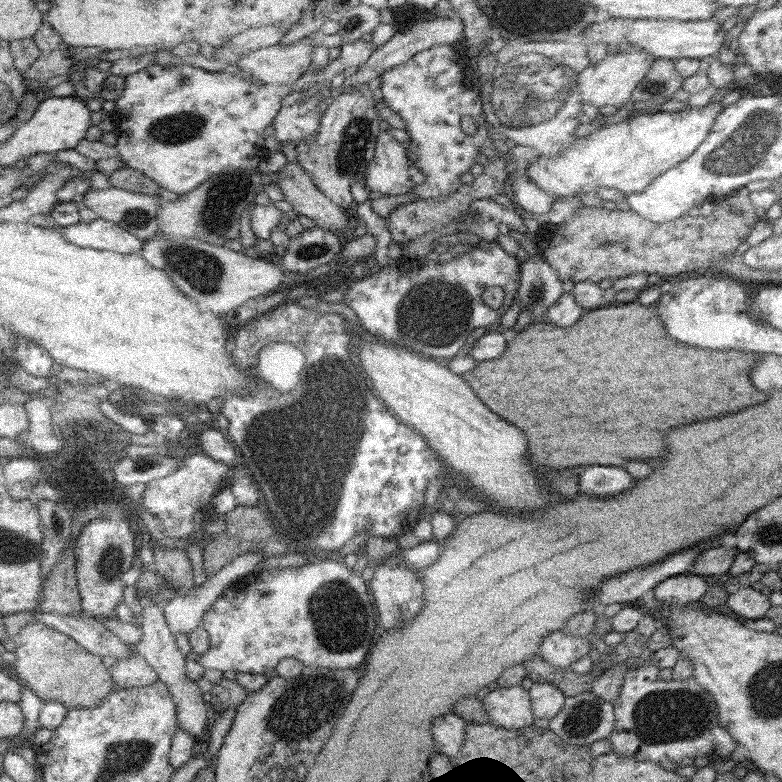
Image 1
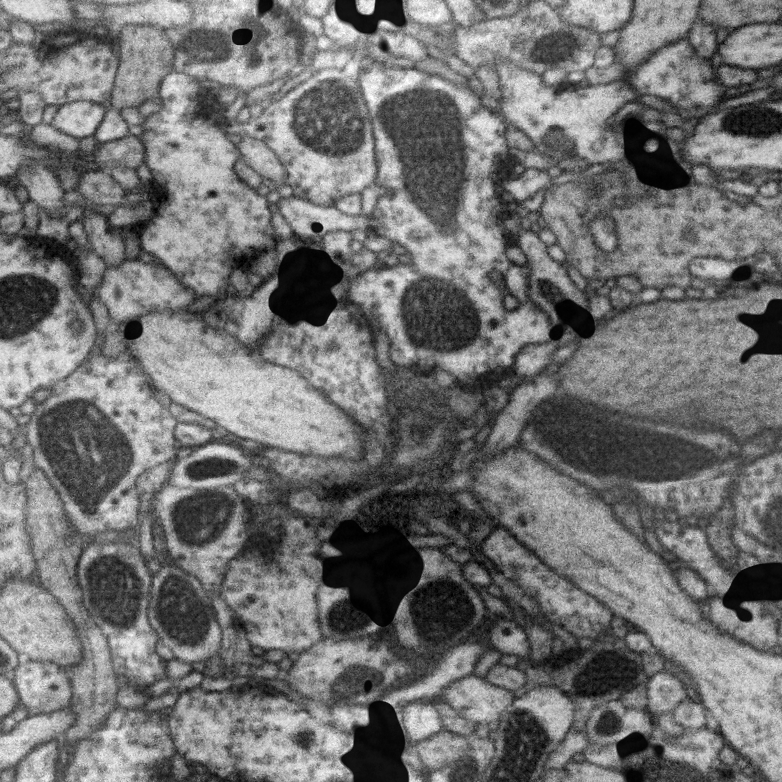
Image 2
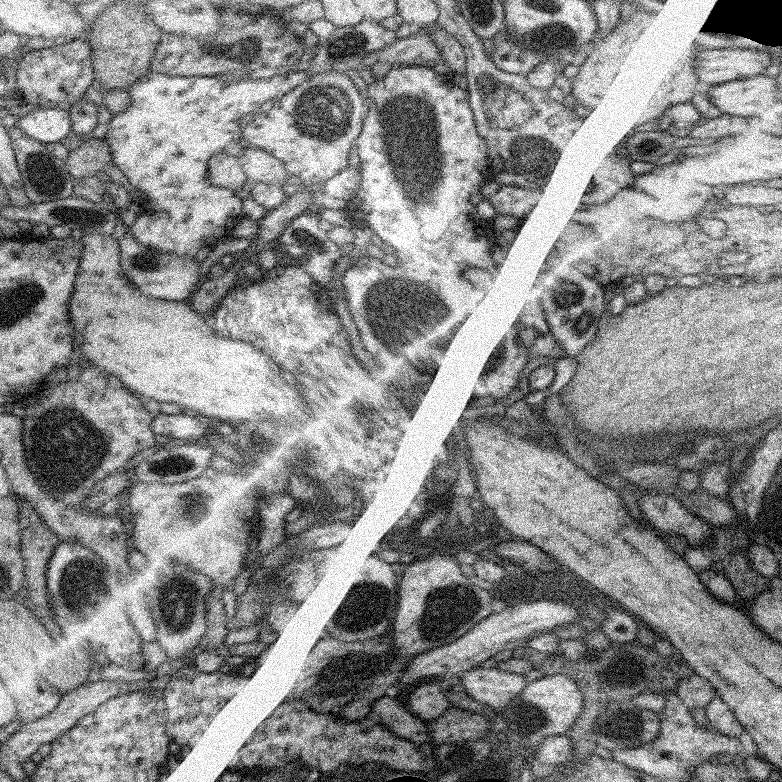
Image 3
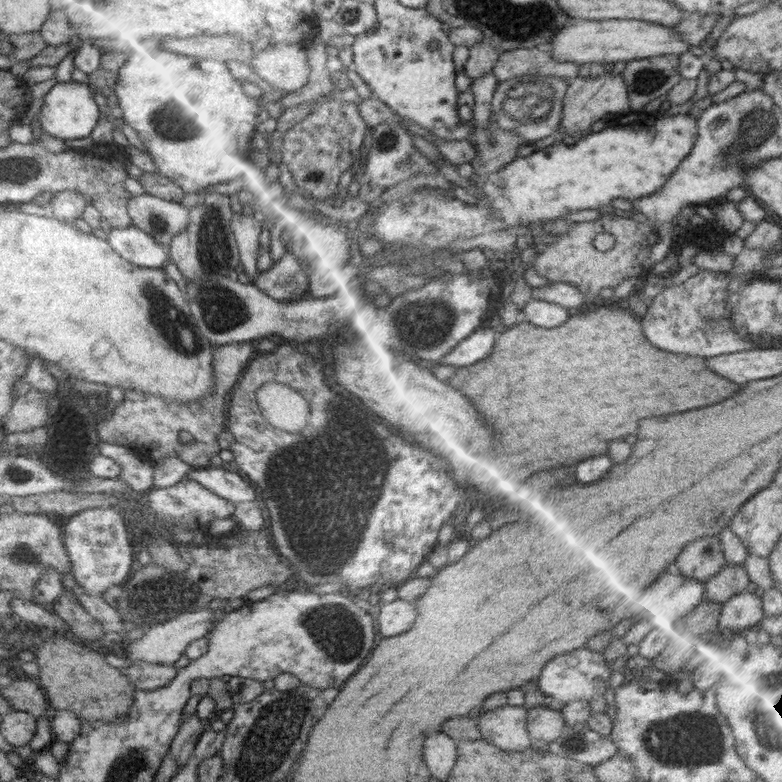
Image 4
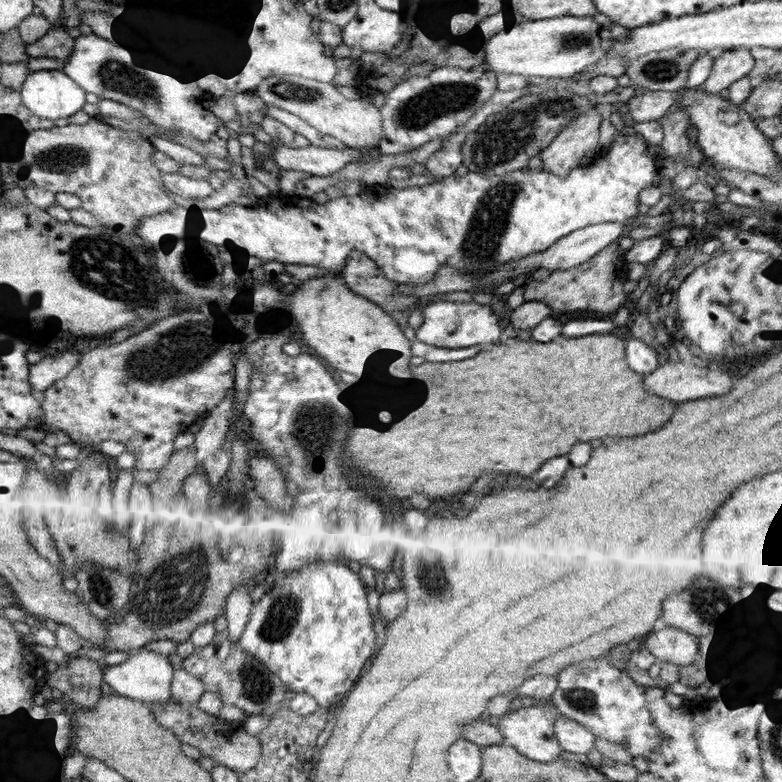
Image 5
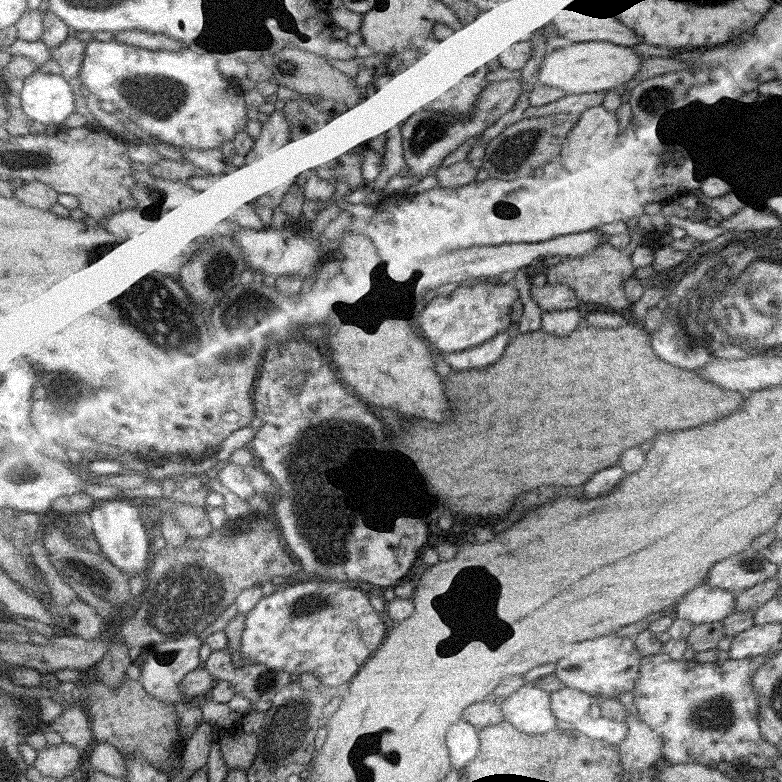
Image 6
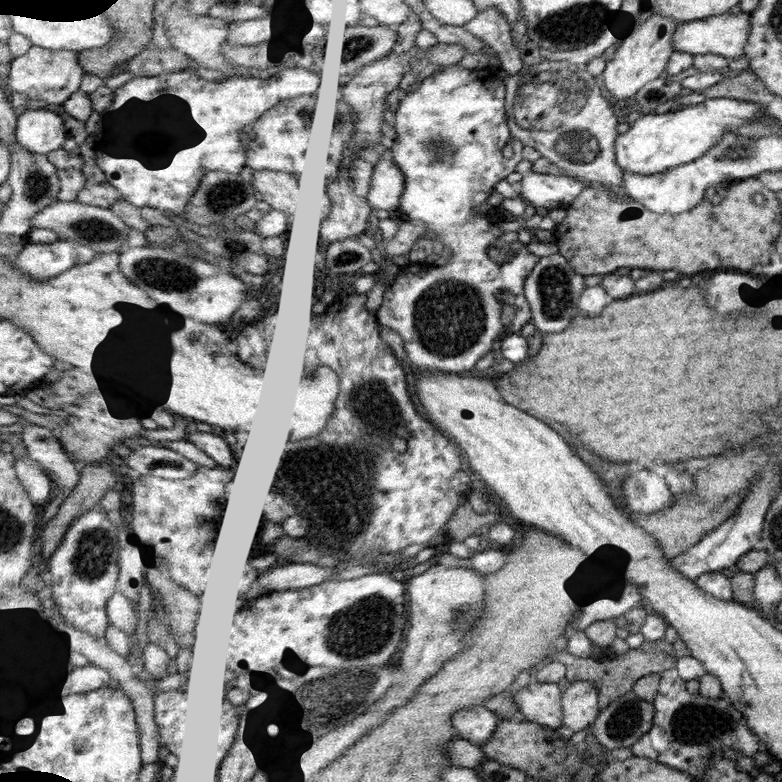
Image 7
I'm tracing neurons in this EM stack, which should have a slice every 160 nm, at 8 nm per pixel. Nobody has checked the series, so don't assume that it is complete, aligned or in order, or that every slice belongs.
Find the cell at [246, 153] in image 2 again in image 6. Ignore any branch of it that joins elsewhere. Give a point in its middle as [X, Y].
[360, 261]

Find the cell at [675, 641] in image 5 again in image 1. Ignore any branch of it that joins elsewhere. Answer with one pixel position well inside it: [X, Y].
[683, 589]

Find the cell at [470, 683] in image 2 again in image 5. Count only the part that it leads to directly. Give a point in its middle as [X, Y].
[531, 732]

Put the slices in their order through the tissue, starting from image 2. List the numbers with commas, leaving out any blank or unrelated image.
2, 3, 7, 1, 4, 6, 5

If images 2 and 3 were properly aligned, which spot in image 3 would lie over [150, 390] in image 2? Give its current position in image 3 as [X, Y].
[131, 383]

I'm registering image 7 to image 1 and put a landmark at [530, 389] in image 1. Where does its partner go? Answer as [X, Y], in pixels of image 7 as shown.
[553, 388]

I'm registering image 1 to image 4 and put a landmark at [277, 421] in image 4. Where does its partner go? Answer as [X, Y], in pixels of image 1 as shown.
[267, 381]

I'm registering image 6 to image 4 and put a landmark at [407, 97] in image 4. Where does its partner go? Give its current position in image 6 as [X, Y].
[435, 111]

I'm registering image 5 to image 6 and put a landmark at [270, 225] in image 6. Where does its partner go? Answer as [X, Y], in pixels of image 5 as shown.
[252, 207]

